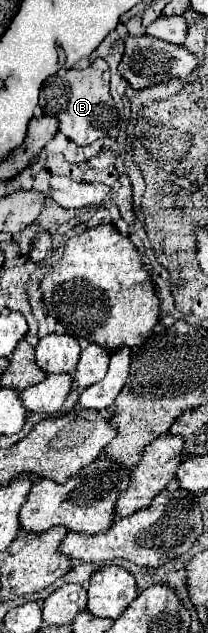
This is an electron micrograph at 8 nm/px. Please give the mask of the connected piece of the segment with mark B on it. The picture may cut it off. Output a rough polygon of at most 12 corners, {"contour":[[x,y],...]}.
{"contour":[[109,66],[63,68],[41,88],[43,114],[77,146],[117,126]]}

